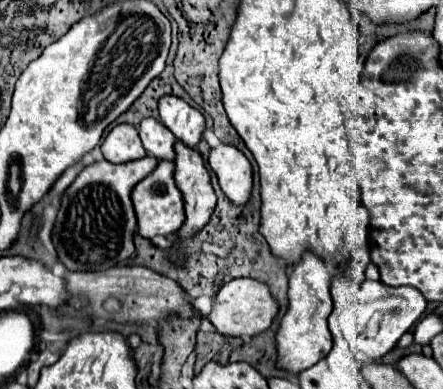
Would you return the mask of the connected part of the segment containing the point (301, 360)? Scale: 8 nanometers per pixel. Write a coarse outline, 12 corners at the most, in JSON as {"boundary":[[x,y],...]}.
{"boundary":[[332,262],[290,268],[278,366],[302,372],[332,348]]}

